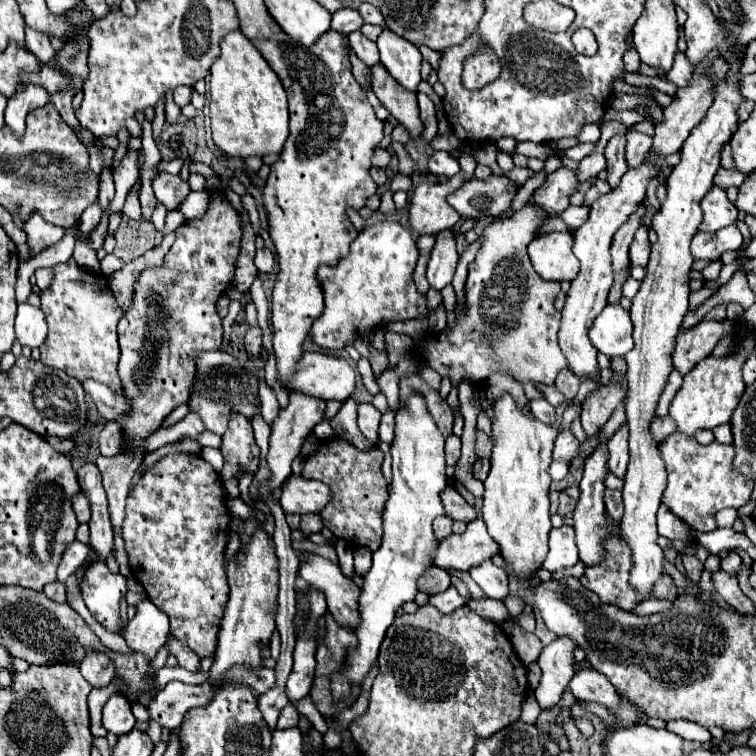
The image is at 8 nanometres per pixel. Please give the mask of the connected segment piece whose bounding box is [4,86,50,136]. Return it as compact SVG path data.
M26 86L22 92L8 98L8 106L4 112L6 124L12 128L14 134L22 136L26 130L26 114L34 108L46 106L48 102L50 96L46 94L46 90L42 90L42 86Z

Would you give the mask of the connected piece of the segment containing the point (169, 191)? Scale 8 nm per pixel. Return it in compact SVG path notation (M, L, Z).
M160 172L154 178L152 188L154 188L158 202L164 204L166 210L176 210L180 206L180 202L190 194L188 180L182 180L180 176L168 174L168 172Z

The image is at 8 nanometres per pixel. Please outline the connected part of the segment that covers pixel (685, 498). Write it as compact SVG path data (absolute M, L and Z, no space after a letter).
M670 434L666 442L660 444L660 452L666 462L668 472L668 486L662 494L662 502L680 518L684 520L694 532L712 532L716 530L716 512L732 506L740 508L748 502L754 478L734 470L734 448L712 442L712 444L698 444L694 438L686 438L686 434Z

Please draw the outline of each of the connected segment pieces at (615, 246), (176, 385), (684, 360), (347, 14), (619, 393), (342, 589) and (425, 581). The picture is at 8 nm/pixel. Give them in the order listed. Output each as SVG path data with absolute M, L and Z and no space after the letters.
M636 210L624 222L624 226L620 226L618 232L614 234L614 242L612 242L612 266L614 266L614 272L622 272L622 270L626 270L626 266L630 266L628 248L630 248L630 242L632 242L632 238L634 238L640 224L642 224L642 212Z
M216 192L210 196L210 210L200 220L188 220L176 230L176 242L168 250L164 264L158 268L148 268L140 274L136 282L136 294L130 310L118 324L120 338L120 378L122 394L132 406L132 412L118 418L124 426L124 436L132 446L132 454L138 452L138 446L148 434L158 430L164 418L180 404L186 404L196 376L196 358L194 352L220 350L222 344L222 318L216 314L216 300L224 294L228 284L234 280L236 258L240 252L242 224L238 212L224 200L224 194Z
M700 320L696 326L688 330L680 330L678 334L678 344L672 354L674 368L684 376L690 372L700 360L708 358L718 344L718 340L732 332L734 326L732 322L714 322L714 320Z
M344 8L344 10L338 10L334 16L332 16L332 30L340 32L340 34L350 34L354 30L360 30L364 24L362 16L358 10L350 10L350 8Z
M612 358L610 360L612 380L608 384L600 384L594 392L590 392L582 400L582 428L588 436L594 436L600 432L600 428L606 424L606 420L612 416L616 406L626 398L626 386L624 386L624 374L626 374L626 360L624 358Z
M308 554L308 560L300 566L300 576L326 594L328 612L340 626L354 630L358 626L358 594L360 588L342 576L340 568L316 554Z
M430 566L430 570L426 570L418 578L418 590L426 592L426 594L438 594L438 592L446 590L448 586L450 586L450 574L436 566Z

